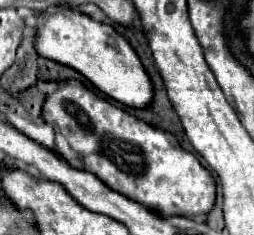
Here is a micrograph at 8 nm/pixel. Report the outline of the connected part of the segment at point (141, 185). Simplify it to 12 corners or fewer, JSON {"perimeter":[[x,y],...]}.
{"perimeter":[[82,82],[44,104],[58,154],[162,218],[214,208],[170,132]]}

